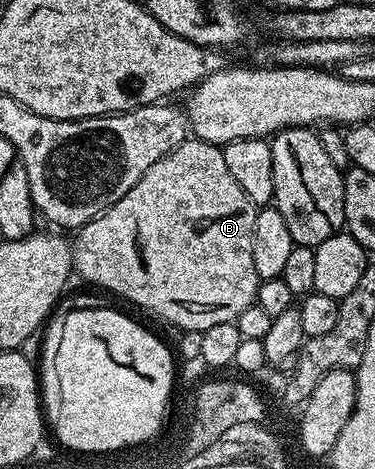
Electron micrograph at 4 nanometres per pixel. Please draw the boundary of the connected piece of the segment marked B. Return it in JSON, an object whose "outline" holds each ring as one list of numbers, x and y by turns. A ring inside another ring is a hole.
{"outline":[[187,139,183,145,177,145,168,155,164,155,144,175,137,183,131,187,115,205,108,207,99,217,93,217,87,225,81,226,73,234,72,252,74,254,73,272,78,273,86,281,91,281,99,290,107,289,110,293,115,293,118,297,123,297,126,301,131,301,134,305,139,305,142,309,147,309,150,313,155,313,158,317,163,317,166,321,171,321,174,325,179,325,179,330,203,330,208,327,216,327,216,323,237,322,238,316,248,307,258,300,258,286,260,284,256,275,256,267,252,260,252,231,256,227,256,215,258,209,244,195,240,188,240,183,236,183,236,178,232,176,232,171,228,171,228,163,224,163,224,155,221,148,207,141,197,139]]}

